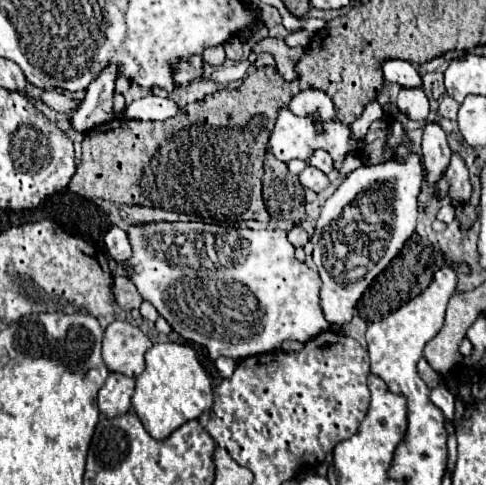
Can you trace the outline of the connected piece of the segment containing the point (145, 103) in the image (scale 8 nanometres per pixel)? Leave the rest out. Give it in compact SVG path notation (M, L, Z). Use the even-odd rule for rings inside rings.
M149 93L147 97L143 97L139 101L133 101L125 109L125 115L127 115L127 119L151 119L151 121L161 119L163 121L163 119L173 117L177 111L179 111L179 107L171 97L161 99L161 97Z

